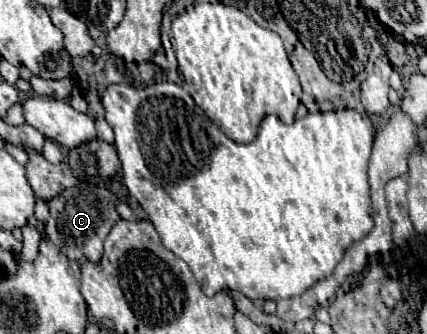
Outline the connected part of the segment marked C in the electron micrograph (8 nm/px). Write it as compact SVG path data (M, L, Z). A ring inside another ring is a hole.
M79 182L73 188L63 190L55 200L49 202L49 220L45 224L47 238L69 258L75 262L89 260L99 262L103 254L103 242L115 222L121 218L115 210L115 196L105 186L95 186L87 182Z

